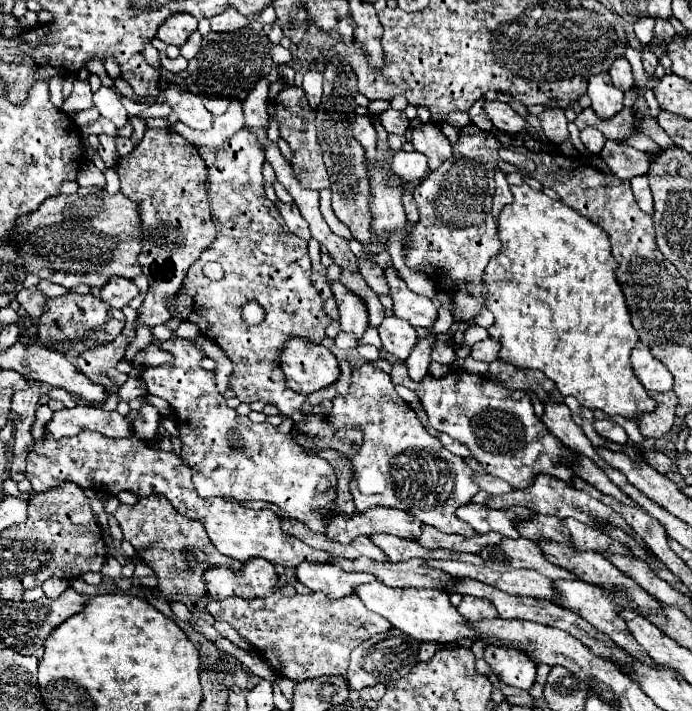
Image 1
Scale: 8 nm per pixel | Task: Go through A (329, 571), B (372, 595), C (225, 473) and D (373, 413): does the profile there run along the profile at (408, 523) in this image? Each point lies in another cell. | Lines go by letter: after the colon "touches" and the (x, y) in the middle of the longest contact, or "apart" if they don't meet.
A: apart
B: apart
C: touches (326, 524)
D: touches (394, 508)

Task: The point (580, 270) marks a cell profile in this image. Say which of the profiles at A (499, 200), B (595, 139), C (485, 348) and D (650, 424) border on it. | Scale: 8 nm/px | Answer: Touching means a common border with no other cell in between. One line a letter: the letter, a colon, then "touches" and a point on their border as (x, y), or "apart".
A: touches (506, 204)
B: apart
C: touches (499, 345)
D: touches (654, 407)

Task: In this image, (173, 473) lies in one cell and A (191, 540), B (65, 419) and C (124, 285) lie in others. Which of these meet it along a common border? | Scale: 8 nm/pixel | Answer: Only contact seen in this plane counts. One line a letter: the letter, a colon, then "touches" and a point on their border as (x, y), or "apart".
A: touches (196, 520)
B: touches (90, 430)
C: apart

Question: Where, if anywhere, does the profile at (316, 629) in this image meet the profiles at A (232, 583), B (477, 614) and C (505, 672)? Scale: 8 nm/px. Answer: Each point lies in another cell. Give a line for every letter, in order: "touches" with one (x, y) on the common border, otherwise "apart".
A: touches (242, 597)
B: apart
C: apart

